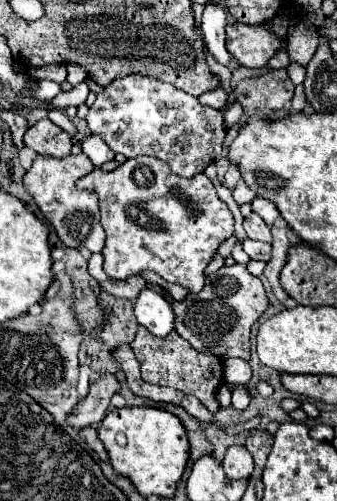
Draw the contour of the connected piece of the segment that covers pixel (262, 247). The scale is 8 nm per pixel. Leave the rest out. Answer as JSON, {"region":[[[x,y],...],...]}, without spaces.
{"region":[[[245,239],[245,241],[243,241],[243,251],[245,251],[251,259],[269,261],[269,243],[265,243],[265,241]]]}

